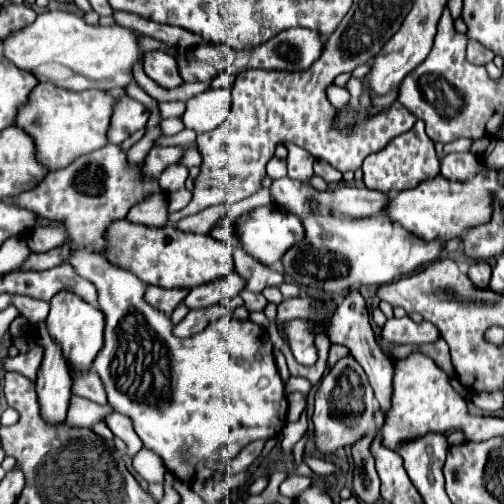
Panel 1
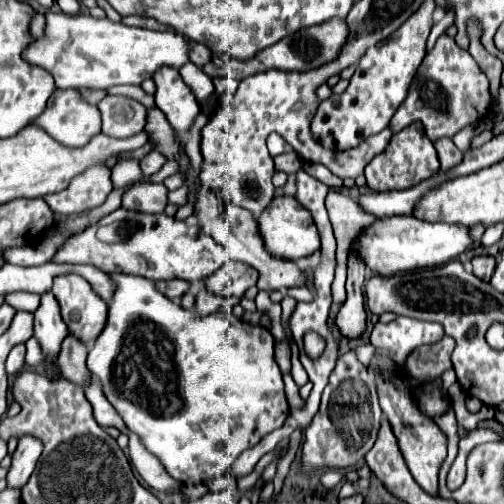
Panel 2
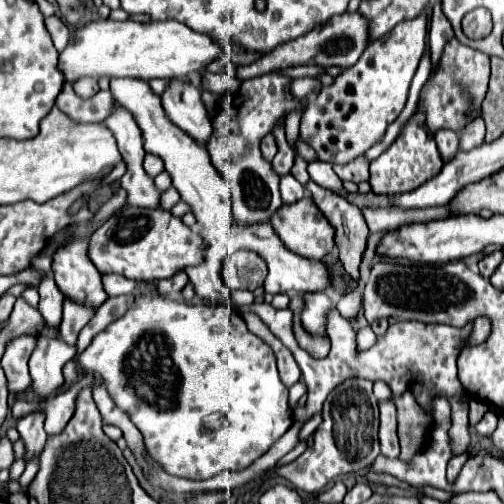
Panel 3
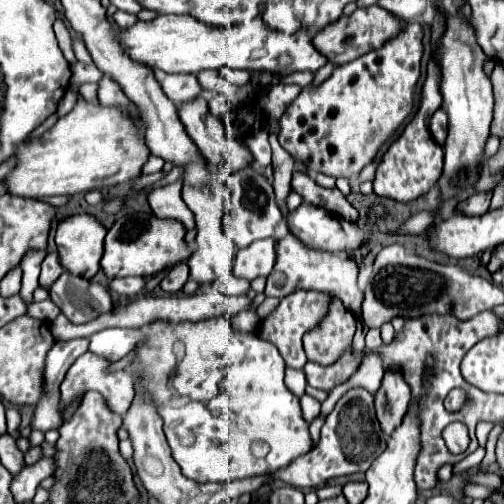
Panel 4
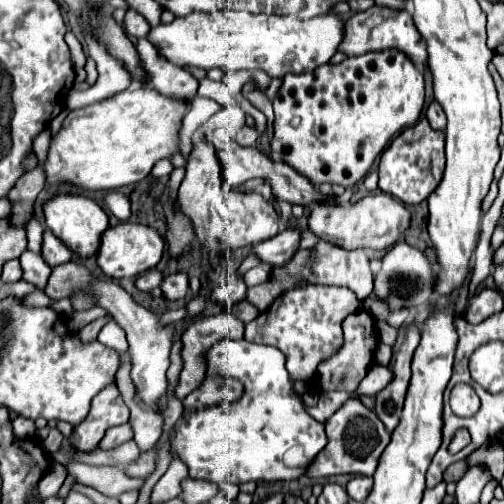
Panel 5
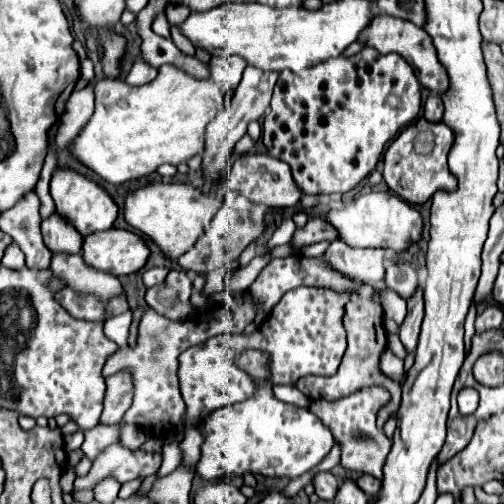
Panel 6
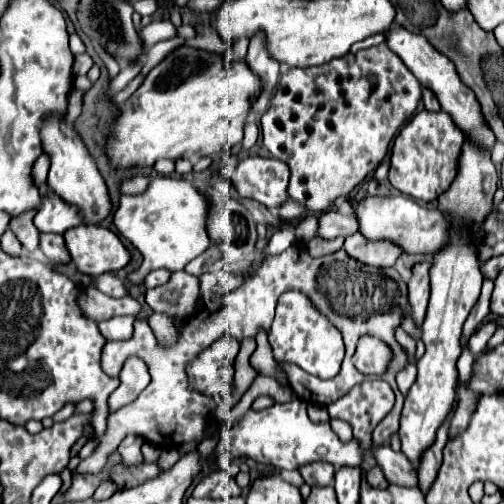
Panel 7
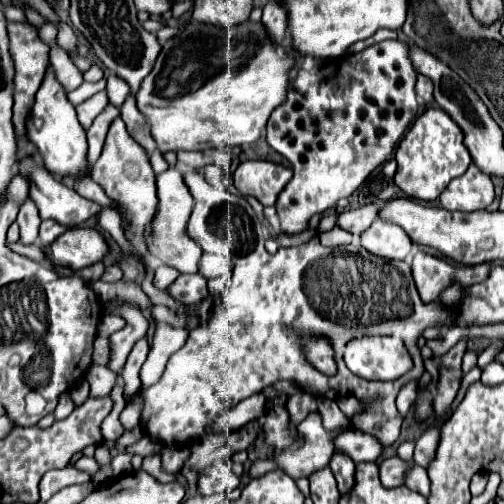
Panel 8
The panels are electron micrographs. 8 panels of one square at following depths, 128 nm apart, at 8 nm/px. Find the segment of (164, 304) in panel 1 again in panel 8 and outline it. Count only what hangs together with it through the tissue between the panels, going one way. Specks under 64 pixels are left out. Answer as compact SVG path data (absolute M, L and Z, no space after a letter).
M180 274L172 288L166 288L166 294L170 294L180 304L196 304L208 296L206 278L202 274Z

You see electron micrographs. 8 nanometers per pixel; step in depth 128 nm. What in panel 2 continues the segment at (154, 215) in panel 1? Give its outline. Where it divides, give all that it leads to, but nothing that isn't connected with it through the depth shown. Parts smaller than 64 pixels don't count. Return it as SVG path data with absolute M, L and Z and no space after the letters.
M134 184L122 198L122 208L126 210L136 210L136 212L146 212L146 214L162 214L168 198L168 190L164 184Z

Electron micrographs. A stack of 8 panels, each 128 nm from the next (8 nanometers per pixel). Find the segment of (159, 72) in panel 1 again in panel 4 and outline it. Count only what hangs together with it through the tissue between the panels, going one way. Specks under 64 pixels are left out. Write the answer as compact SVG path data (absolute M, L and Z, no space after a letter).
M198 96L198 98L190 100L190 102L184 102L184 104L176 106L176 108L178 108L178 116L180 116L180 120L182 120L182 124L184 124L186 132L188 132L188 136L194 140L194 144L198 146L200 154L208 160L208 164L220 166L222 160L224 160L224 162L228 164L230 172L238 172L238 170L242 170L244 166L252 164L250 152L244 150L244 146L242 146L240 140L232 140L232 138L226 134L224 122L208 112L208 102L206 102L202 96Z

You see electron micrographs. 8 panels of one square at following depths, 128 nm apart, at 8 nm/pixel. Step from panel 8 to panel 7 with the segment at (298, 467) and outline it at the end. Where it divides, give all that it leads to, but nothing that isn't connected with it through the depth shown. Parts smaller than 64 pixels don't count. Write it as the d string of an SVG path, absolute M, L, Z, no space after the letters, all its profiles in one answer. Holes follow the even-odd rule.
M308 404L307 407L308 416L310 416L312 422L326 422L330 419L326 406L320 404ZM306 464L304 468L300 468L300 474L304 476L308 486L332 486L334 482L334 468L332 464Z

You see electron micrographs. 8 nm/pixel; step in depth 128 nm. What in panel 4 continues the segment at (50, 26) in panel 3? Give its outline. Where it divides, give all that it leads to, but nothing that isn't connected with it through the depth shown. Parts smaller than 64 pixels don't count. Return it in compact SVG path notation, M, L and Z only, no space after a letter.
M60 18L54 22L54 34L56 34L58 46L60 46L62 54L64 54L64 58L66 58L70 64L74 64L74 62L76 62L76 56L74 56L74 50L72 50L72 38L70 38L68 28L64 26L64 22L62 22Z

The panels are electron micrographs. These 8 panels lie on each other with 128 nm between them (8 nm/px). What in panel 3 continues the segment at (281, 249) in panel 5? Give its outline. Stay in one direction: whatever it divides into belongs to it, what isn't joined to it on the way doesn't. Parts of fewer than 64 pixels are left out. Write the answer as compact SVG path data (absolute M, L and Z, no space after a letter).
M240 250L232 254L222 264L222 280L230 290L250 290L254 292L258 286L264 284L266 278L266 264L264 260L248 250Z

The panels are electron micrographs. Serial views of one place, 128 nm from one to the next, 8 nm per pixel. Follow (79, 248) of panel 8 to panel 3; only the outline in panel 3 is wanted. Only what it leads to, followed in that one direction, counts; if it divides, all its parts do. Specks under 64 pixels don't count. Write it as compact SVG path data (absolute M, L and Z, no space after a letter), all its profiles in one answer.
M124 206L88 236L88 258L100 274L120 274L130 280L162 280L204 262L208 244L180 218L166 210Z

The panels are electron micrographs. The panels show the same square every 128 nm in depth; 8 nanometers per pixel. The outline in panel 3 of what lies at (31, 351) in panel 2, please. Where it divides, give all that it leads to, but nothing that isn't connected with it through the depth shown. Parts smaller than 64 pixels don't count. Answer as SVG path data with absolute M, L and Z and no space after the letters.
M46 336L36 338L36 346L28 360L28 366L34 382L32 384L34 392L40 398L54 396L56 388L64 382L62 368L74 356L76 356L76 348L68 346L60 338L46 338Z

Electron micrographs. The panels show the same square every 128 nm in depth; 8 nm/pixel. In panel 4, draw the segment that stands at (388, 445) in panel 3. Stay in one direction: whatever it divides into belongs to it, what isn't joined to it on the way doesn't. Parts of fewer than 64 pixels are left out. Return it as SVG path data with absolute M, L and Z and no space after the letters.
M390 370L384 374L382 386L376 394L376 416L382 432L391 436L394 428L401 424L410 402L410 388L400 372Z

